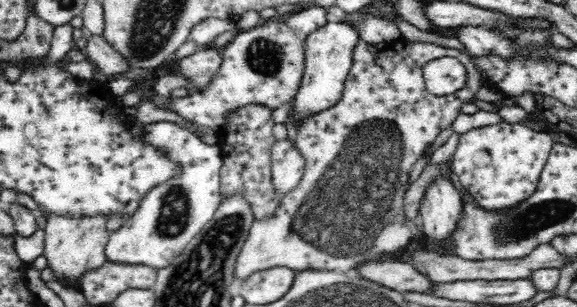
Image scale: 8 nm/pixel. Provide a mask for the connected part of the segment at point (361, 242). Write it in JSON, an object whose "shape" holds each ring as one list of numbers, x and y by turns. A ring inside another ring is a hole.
{"shape":[[400,38,389,44,385,49,373,54,368,51,368,43,360,39,359,43,353,48,352,58,353,63,351,64,350,72,346,78,344,91,340,101,328,108,328,110,316,112,316,114,306,116,304,120,300,120,300,125,298,125,297,128,298,134,295,145,300,149,300,153,303,154,306,161,302,178,292,190,282,196,281,205,275,212,274,217,262,220,254,219,248,238,245,238,242,250,237,256,236,264,234,266,234,278,245,281,251,274,275,266,285,266,296,271,328,270,347,273,350,272,350,270,357,270,357,268,366,261,376,261,387,254,390,257,392,254,398,255,410,244,410,242,412,242,412,240,414,240,414,238,421,236,422,233,419,221,410,220,405,217,405,196,408,187,412,184,412,182,410,182,410,172,412,168,414,168,414,164,418,162,418,159,426,154,426,149,434,142,434,140,436,140,436,138,438,138,440,132,452,126,452,123,460,114,460,107,462,104,475,99,475,95,479,92,485,82,483,82,479,70,475,67,474,58,470,57,468,53,463,53,456,48,443,47,433,43,409,42],[442,58,458,60,461,62,463,71,465,71,467,75,467,85,464,90,445,96,437,96,428,91,426,80,423,77,424,65,427,65,430,61]]}

